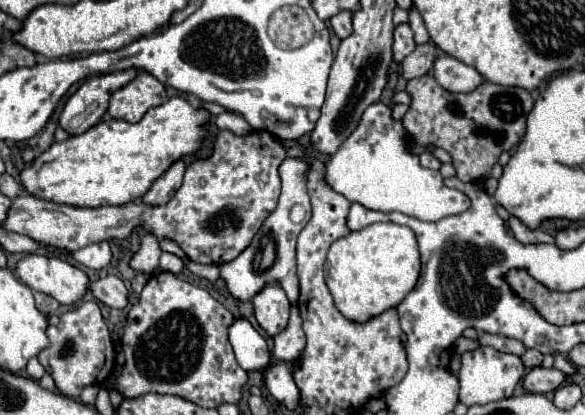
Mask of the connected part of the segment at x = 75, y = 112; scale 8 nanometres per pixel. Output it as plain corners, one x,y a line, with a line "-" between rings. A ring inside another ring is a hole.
124,69
106,75
94,75
86,79
80,89
66,101
60,115
60,125
70,135
80,135
96,125
106,113
108,99
114,91
122,89
138,75
138,69

